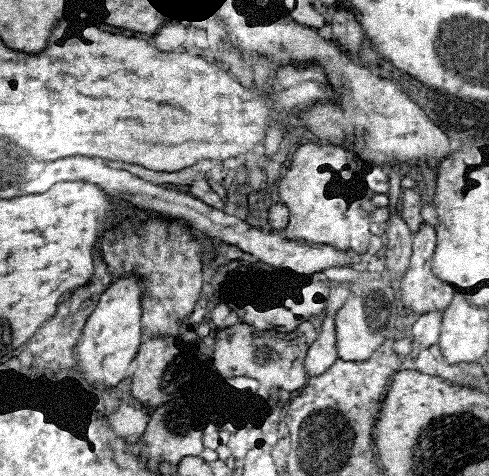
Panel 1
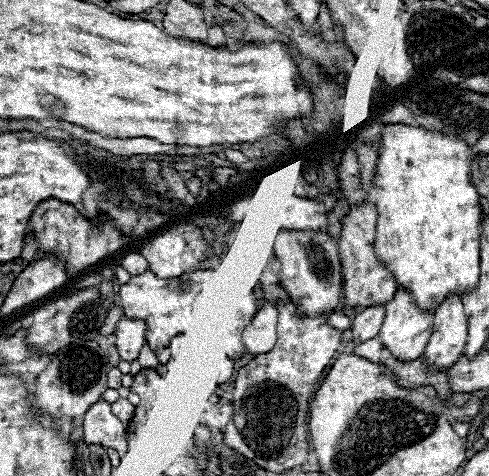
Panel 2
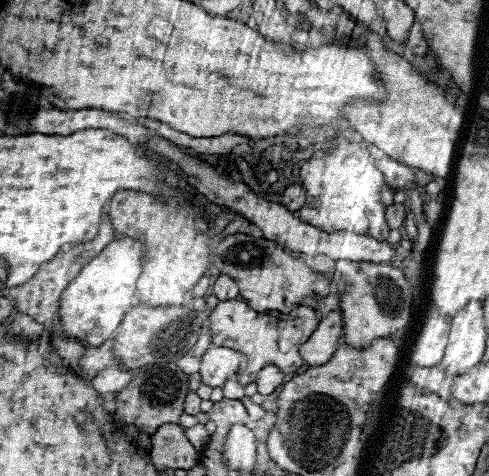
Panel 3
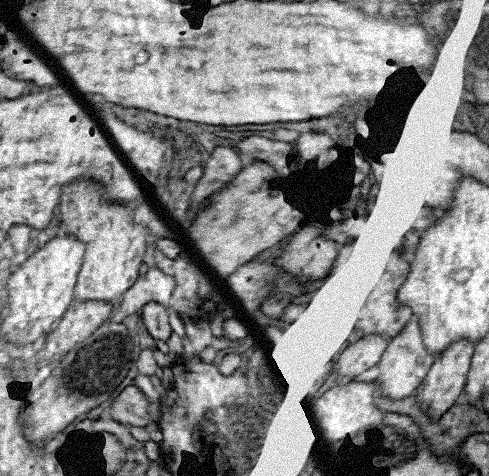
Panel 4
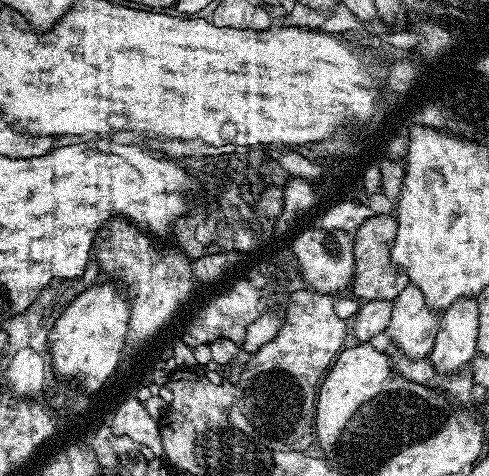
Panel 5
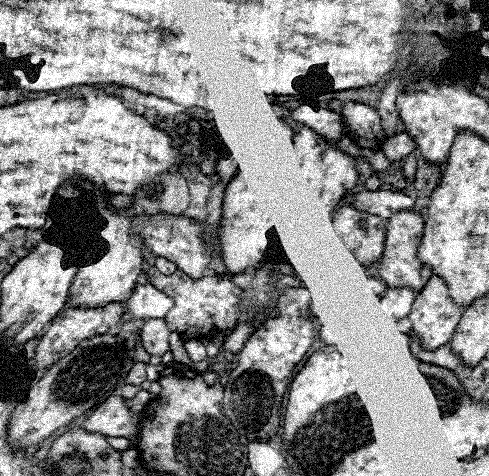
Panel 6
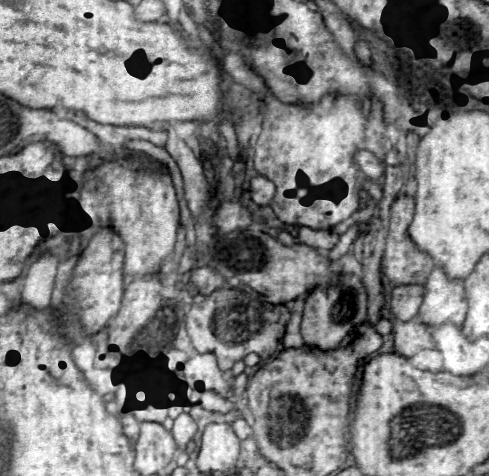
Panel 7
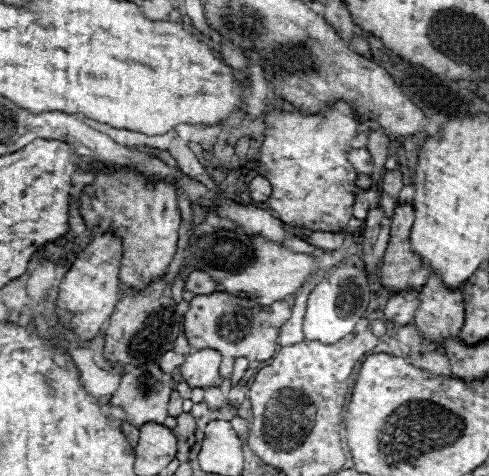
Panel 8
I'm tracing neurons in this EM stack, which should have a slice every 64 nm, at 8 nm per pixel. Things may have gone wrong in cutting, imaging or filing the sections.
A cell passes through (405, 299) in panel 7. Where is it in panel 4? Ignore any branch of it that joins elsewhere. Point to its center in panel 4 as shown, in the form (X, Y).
(356, 359)

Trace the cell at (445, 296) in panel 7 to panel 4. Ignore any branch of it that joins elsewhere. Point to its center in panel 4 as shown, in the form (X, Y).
(405, 366)

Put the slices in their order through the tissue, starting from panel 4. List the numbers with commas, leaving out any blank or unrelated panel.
4, 6, 5, 2, 3, 1, 8, 7

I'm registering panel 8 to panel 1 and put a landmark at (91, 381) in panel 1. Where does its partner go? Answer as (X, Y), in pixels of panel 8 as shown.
(60, 340)

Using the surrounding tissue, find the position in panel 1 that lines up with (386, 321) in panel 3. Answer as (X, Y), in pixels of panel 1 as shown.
(376, 324)

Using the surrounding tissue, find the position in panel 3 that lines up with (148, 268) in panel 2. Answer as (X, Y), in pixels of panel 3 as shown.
(239, 298)

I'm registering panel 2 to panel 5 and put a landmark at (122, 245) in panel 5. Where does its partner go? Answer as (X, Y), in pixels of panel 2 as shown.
(58, 231)

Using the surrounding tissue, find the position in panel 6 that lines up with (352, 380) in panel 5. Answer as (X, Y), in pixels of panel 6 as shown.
(321, 380)

